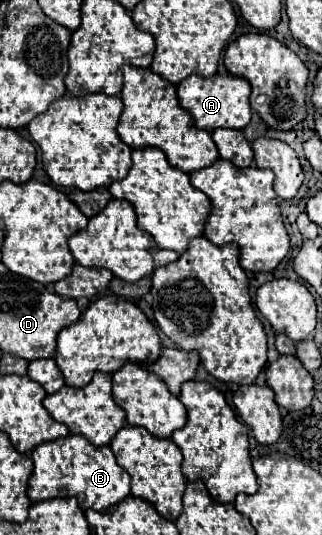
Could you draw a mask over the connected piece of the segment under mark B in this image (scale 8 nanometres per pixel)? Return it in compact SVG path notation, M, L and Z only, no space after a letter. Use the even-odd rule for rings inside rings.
M67 435L63 439L43 443L33 449L31 459L35 463L27 489L31 501L75 497L83 511L99 511L117 505L131 493L131 477L125 473L125 469L121 469L121 465L117 465L113 451L107 445L95 447L81 435Z

